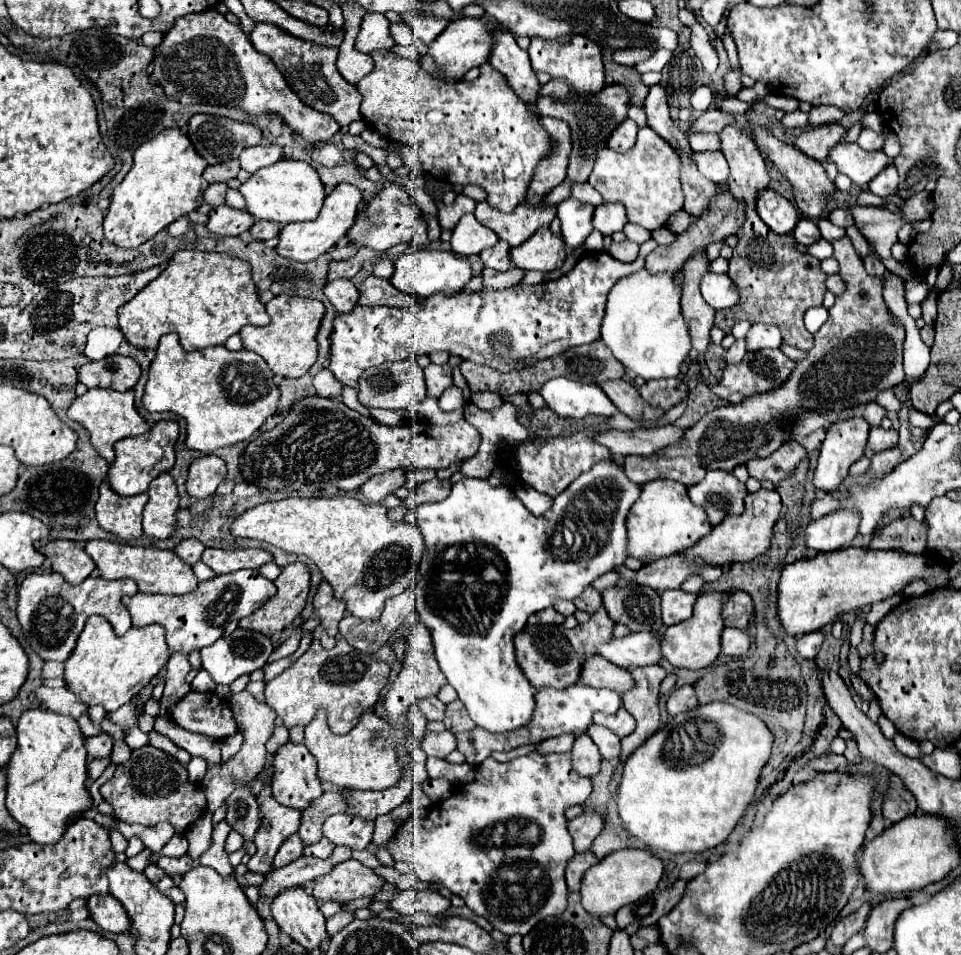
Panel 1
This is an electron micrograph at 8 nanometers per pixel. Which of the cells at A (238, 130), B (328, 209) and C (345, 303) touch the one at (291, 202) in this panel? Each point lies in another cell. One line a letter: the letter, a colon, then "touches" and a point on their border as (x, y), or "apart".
A: apart
B: touches (310, 219)
C: apart

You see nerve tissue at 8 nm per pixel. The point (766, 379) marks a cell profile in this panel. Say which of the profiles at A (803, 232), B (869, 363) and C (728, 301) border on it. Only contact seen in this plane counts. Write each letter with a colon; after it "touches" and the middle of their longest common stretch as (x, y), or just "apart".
A: apart
B: touches (766, 391)
C: apart

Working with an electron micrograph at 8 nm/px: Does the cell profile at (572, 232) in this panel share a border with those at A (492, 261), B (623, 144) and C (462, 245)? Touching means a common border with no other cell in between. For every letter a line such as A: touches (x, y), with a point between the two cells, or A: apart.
A: apart
B: apart
C: apart

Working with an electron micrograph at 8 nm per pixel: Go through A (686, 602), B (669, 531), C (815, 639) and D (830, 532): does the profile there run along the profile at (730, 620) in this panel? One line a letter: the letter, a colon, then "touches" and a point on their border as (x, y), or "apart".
A: apart
B: apart
C: apart
D: apart

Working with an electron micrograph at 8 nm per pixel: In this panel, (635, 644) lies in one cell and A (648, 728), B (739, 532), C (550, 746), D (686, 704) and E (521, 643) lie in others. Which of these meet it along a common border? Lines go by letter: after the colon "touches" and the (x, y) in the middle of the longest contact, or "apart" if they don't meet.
A: touches (642, 665)
B: apart
C: apart
D: apart
E: touches (602, 642)

